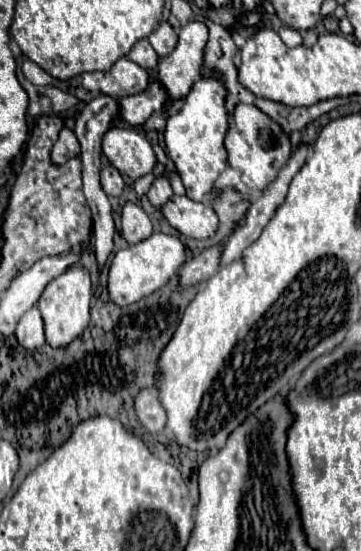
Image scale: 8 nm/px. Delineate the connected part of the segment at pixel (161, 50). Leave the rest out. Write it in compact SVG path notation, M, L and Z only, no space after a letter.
M162 21L158 25L158 29L148 37L148 41L152 43L152 47L156 49L156 53L160 57L166 57L178 45L178 33L172 29L172 25L168 21Z

